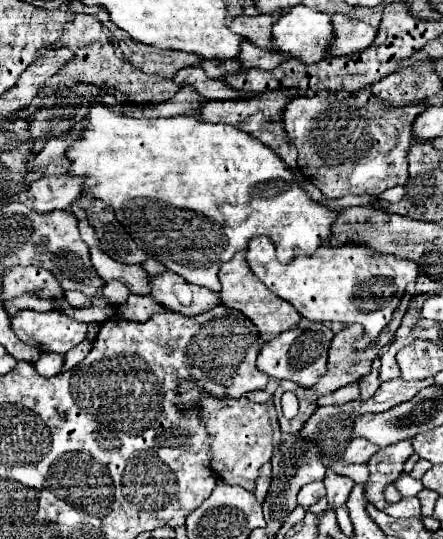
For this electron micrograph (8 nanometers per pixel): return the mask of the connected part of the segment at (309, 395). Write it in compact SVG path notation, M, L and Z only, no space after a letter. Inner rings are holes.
M408 293L402 297L399 307L393 314L392 320L387 325L387 328L380 333L376 345L368 347L366 351L354 351L354 349L352 349L352 343L354 343L354 341L362 335L362 331L364 331L358 323L356 323L356 325L346 325L340 333L336 333L334 339L332 339L332 345L330 345L330 353L328 353L328 371L326 371L326 375L320 379L320 383L314 385L312 389L298 387L298 385L292 383L292 381L280 381L280 385L278 385L276 393L274 393L274 407L276 407L276 411L278 411L278 421L280 421L280 431L282 431L282 433L298 433L298 431L302 429L302 425L308 421L308 417L316 411L316 407L318 407L318 405L316 405L316 399L318 399L318 397L328 395L328 393L332 393L332 391L348 385L348 383L360 381L364 375L370 373L370 365L372 365L374 359L378 357L380 348L394 338L394 334L401 325L402 318L409 307L410 299L411 296ZM286 391L296 393L296 397L298 397L298 401L300 401L300 411L298 411L298 415L296 415L294 419L286 419L286 417L282 415L282 409L280 409L280 397L282 397L282 393L286 393Z

